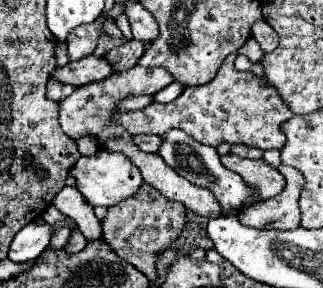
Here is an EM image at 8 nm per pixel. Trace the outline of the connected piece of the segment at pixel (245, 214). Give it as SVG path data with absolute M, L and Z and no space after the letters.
M281 165L279 171L285 175L287 185L277 197L263 201L259 205L247 207L239 213L239 221L255 229L297 229L301 221L299 213L299 193L305 183L303 175L289 165Z

